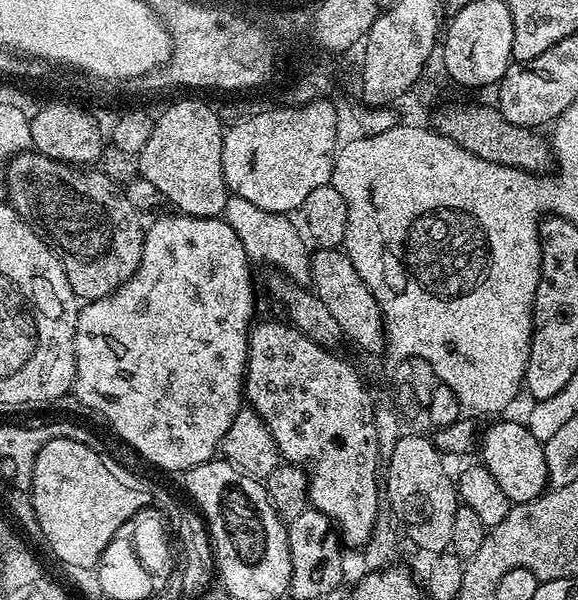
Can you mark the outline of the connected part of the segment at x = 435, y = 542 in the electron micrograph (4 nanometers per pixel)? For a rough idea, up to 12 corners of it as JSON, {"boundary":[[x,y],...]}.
{"boundary":[[430,437],[385,458],[385,498],[420,551],[442,554],[461,505]]}

